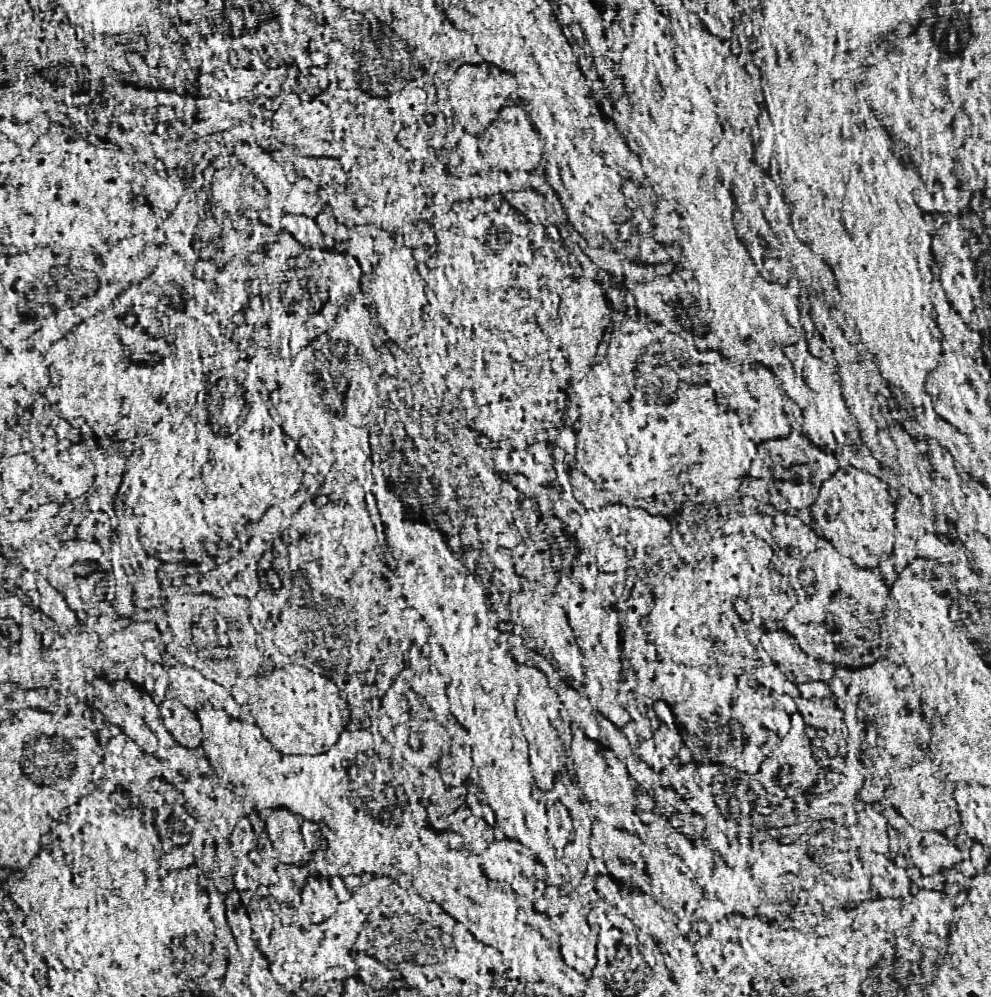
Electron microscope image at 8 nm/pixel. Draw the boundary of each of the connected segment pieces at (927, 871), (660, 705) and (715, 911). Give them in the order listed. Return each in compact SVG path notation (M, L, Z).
M915 833L909 839L909 857L921 875L931 875L947 865L955 865L961 855L941 833Z
M655 701L653 711L655 711L655 715L657 715L657 719L659 719L661 723L671 723L671 721L673 721L673 711L671 711L663 701Z
M707 899L697 911L695 911L695 915L697 915L697 919L703 919L703 921L707 921L707 923L715 923L717 919L721 919L723 915L725 915L725 905L719 901L719 899Z

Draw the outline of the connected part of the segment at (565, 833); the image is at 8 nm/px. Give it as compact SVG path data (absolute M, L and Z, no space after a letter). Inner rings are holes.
M559 801L547 805L547 831L549 831L549 843L557 851L575 839L571 819Z

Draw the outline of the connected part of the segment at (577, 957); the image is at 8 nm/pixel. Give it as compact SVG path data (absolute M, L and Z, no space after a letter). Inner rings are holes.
M577 907L565 911L557 921L559 951L563 961L585 979L595 969L595 941L585 917Z

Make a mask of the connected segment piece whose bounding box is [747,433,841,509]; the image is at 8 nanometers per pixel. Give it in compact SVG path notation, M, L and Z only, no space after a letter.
M787 433L759 443L757 455L747 473L753 477L771 477L777 491L785 497L785 501L801 509L811 507L815 503L821 485L839 469L841 469L841 457L835 451L811 443L809 437L805 437L805 433Z

